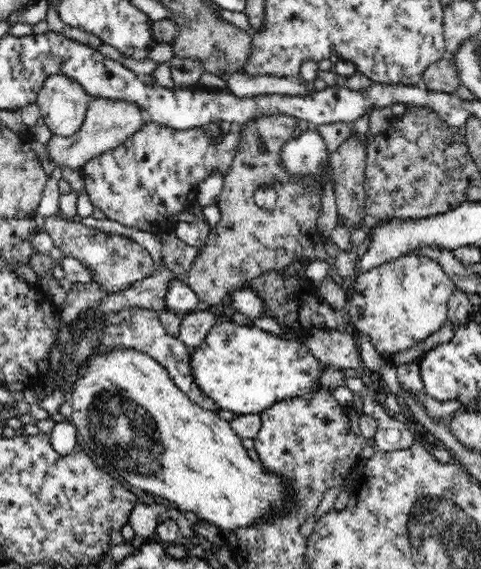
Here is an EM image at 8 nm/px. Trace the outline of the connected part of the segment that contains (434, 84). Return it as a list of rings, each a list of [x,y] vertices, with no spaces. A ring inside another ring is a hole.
[[[447,56],[435,61],[422,73],[422,80],[432,91],[454,93],[460,87],[460,76],[452,57]]]

